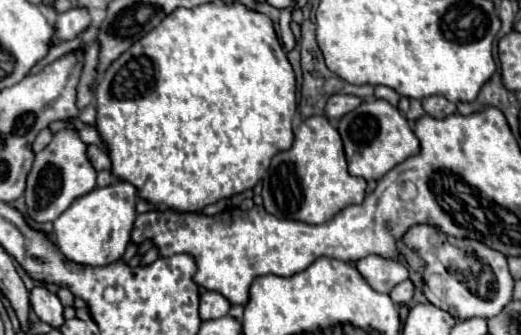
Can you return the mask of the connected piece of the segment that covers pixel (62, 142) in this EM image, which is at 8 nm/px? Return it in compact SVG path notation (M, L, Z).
M63 129L59 131L53 141L35 155L33 169L27 177L27 187L25 187L25 215L27 219L35 223L47 223L55 221L77 197L83 197L89 193L89 189L97 187L97 171L89 163L85 155L85 143L77 137L75 131Z

